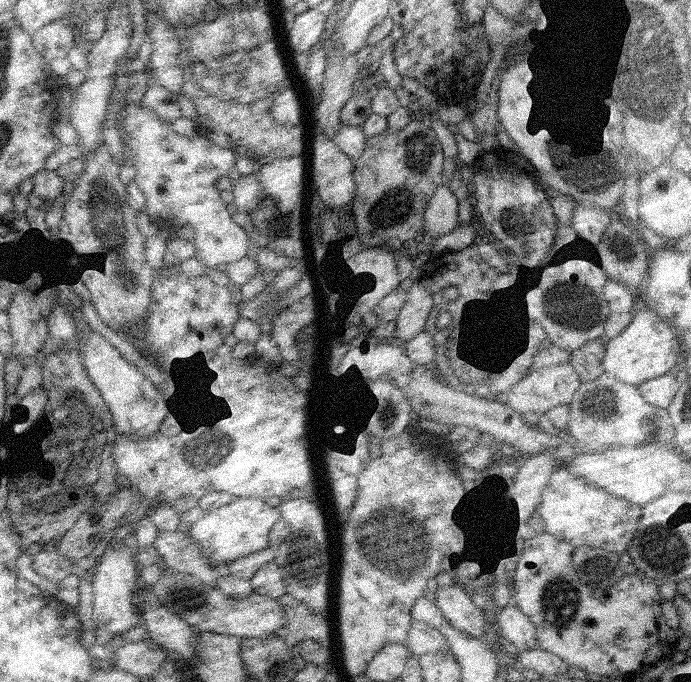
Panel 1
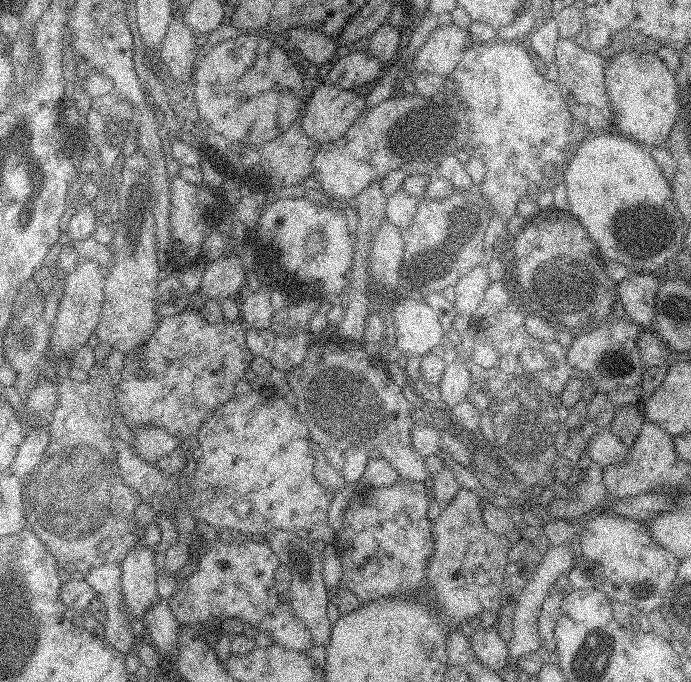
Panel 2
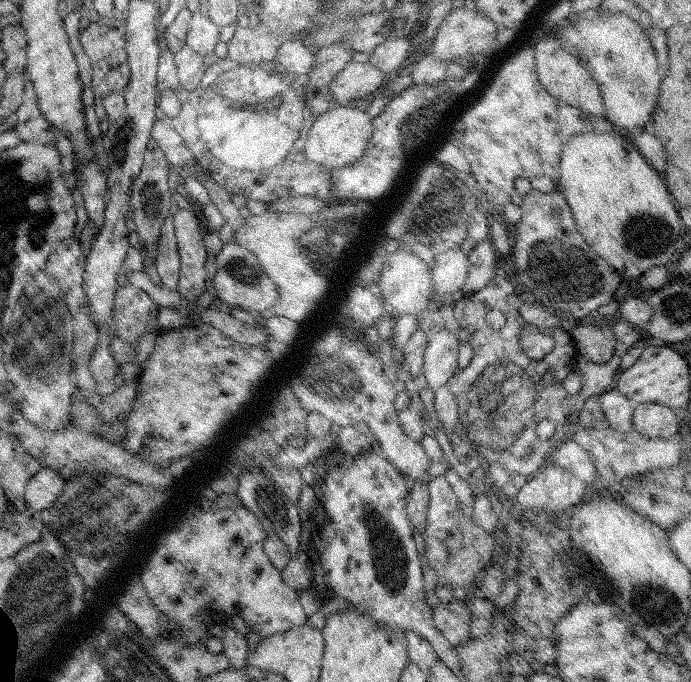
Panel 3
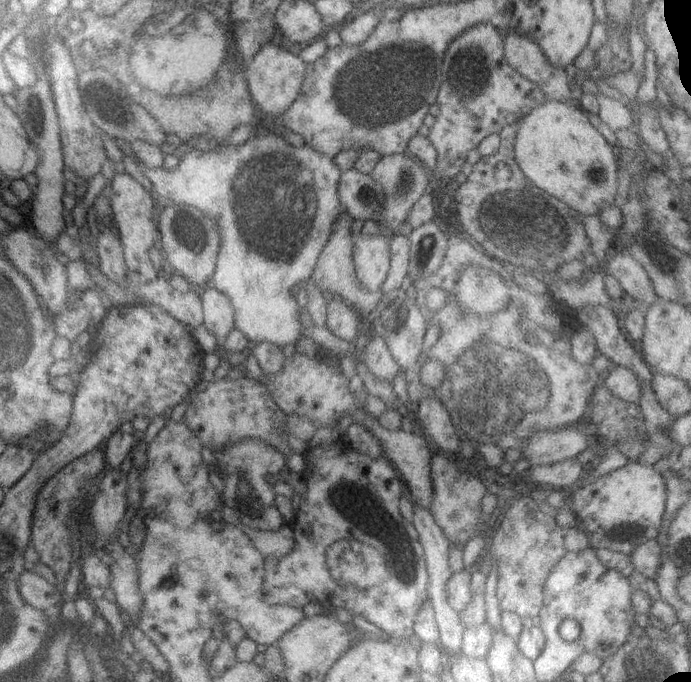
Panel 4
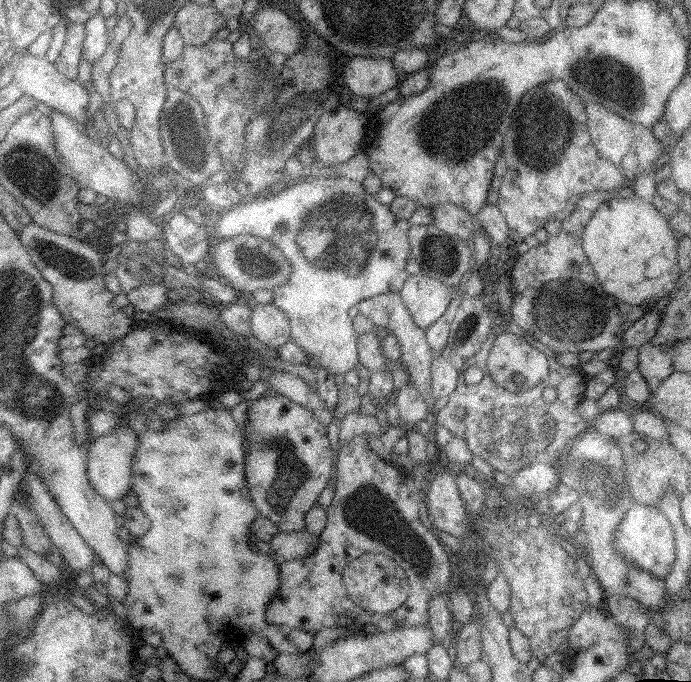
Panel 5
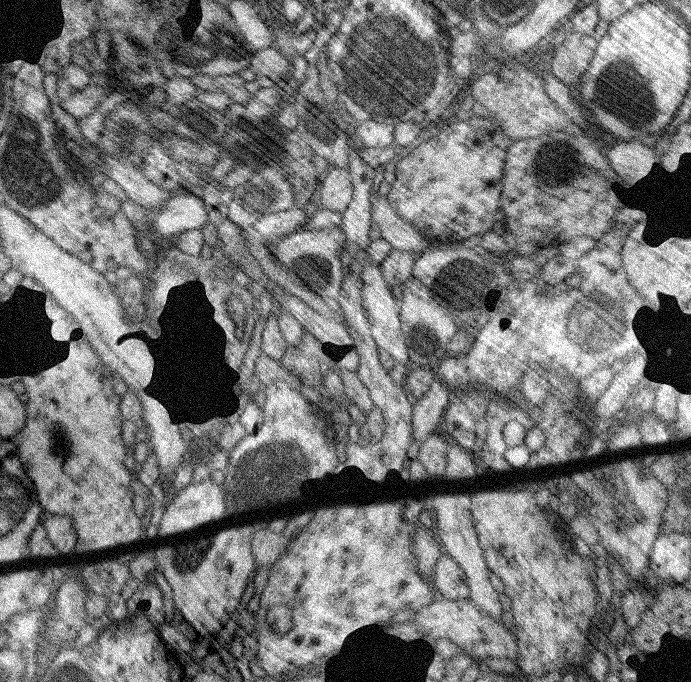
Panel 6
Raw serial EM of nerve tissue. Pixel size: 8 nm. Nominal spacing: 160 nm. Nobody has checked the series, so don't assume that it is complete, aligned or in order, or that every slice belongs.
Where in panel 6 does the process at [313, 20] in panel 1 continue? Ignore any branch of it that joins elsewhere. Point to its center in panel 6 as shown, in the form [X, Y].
[375, 135]

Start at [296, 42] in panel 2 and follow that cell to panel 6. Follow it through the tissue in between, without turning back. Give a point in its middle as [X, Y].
[269, 64]

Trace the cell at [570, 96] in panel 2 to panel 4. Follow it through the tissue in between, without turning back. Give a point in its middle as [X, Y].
[525, 57]

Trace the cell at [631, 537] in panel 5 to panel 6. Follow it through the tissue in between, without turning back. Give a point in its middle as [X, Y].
[671, 559]

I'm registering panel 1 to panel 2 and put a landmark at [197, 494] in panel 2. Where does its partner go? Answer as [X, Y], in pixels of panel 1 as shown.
[184, 459]

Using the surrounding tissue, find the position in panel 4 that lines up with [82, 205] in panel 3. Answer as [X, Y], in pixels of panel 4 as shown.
[7, 183]

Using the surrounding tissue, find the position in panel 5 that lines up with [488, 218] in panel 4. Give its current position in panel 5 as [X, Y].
[537, 297]

